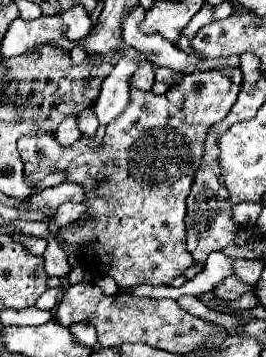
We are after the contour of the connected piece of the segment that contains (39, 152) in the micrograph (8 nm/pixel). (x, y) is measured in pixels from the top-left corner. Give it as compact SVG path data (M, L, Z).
M239 67L187 73L183 75L181 83L173 85L163 95L141 91L131 83L131 101L127 109L107 125L107 133L97 147L89 145L93 139L89 135L81 135L71 147L63 147L55 135L47 133L37 137L21 137L17 141L19 155L25 165L23 173L29 181L39 185L47 175L63 171L67 181L83 187L83 203L87 205L87 211L79 221L61 227L57 241L79 247L79 263L85 271L99 271L109 275L115 279L119 289L125 289L133 285L167 285L173 277L181 275L187 267L193 265L189 251L185 251L185 199L201 165L205 137L209 135L209 129L215 123L221 123L229 113L241 89L241 79L243 77Z

